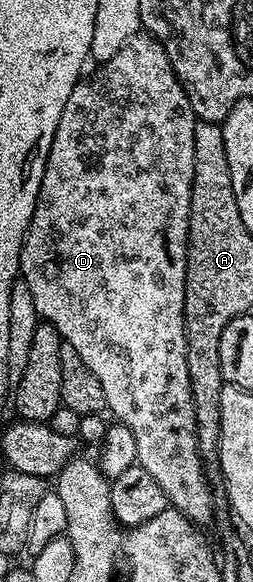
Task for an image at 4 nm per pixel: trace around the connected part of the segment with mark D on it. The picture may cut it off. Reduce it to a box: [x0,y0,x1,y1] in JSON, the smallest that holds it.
[19,33,214,524]

